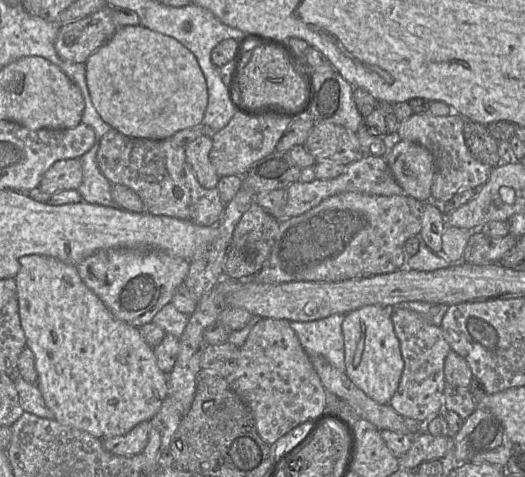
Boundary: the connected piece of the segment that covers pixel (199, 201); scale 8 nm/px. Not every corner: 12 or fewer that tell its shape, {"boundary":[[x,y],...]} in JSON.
{"boundary":[[112,128],[97,162],[145,212],[216,225],[225,204],[185,147]]}

